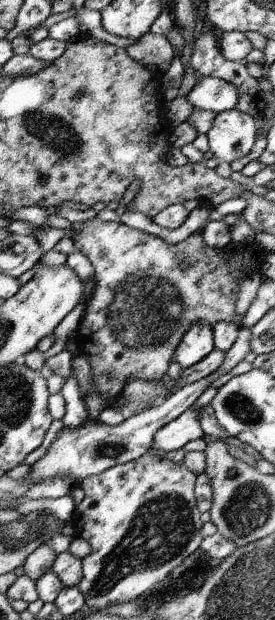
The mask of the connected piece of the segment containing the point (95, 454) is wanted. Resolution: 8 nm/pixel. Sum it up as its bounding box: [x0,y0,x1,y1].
[25,326,251,484]

